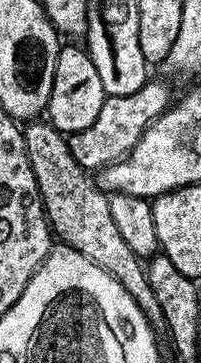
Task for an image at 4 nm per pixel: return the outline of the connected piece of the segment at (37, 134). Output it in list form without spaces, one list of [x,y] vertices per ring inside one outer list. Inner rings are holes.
[[[31,120],[22,127],[22,132],[25,152],[29,156],[29,164],[33,168],[33,176],[37,180],[39,197],[43,199],[43,211],[47,213],[47,225],[50,226],[52,235],[62,245],[73,248],[77,252],[81,252],[81,256],[93,260],[93,264],[97,264],[97,268],[105,268],[105,272],[109,272],[109,276],[113,276],[113,280],[117,280],[117,284],[121,284],[125,288],[125,292],[129,292],[129,296],[133,296],[133,300],[137,300],[151,329],[156,332],[162,331],[165,327],[165,316],[161,316],[161,304],[157,304],[157,296],[153,296],[153,288],[149,288],[144,259],[135,254],[133,248],[129,248],[129,244],[125,244],[125,240],[117,228],[117,223],[109,213],[108,195],[96,186],[89,171],[81,164],[77,164],[71,151],[71,145],[63,131],[51,125],[50,121]]]

